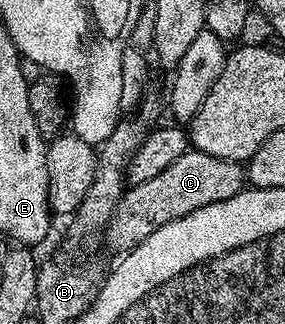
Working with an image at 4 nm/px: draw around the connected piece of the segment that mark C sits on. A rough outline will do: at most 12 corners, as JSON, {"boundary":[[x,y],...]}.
{"boundary":[[187,151],[126,187],[109,244],[133,248],[159,226],[243,191],[238,161]]}

